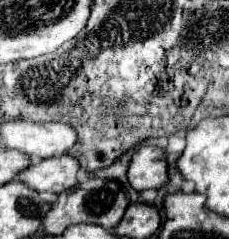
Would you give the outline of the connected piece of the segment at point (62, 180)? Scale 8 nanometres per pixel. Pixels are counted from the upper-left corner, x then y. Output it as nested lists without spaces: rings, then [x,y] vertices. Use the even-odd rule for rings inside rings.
[[[62,155],[62,157],[42,159],[38,165],[36,163],[30,165],[18,175],[18,179],[36,191],[64,193],[78,185],[78,177],[76,177],[78,171],[80,171],[78,159],[70,155]]]

